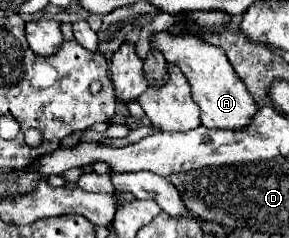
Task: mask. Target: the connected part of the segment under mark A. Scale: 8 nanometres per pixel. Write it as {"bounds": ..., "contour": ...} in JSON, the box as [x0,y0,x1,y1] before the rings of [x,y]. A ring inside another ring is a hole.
{"bounds":[149,32,257,130],"contour":[[[153,32],[149,48],[153,52],[161,52],[163,58],[169,64],[177,64],[181,72],[187,76],[193,92],[193,100],[201,108],[201,122],[207,128],[231,128],[239,130],[245,128],[249,118],[255,114],[257,104],[247,92],[245,84],[239,80],[235,70],[231,68],[231,62],[227,60],[225,52],[221,48],[215,48],[213,44],[201,40],[201,36],[187,36],[185,32],[171,34],[171,32]]]}

